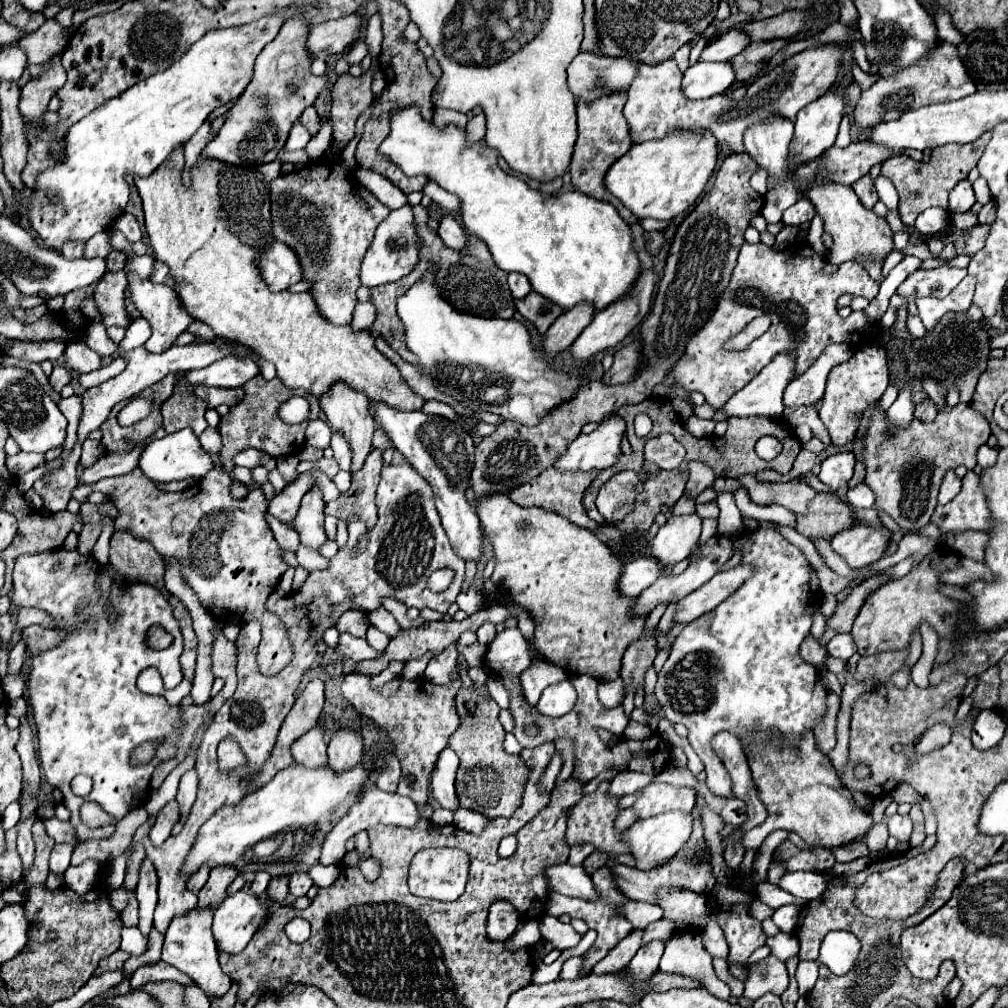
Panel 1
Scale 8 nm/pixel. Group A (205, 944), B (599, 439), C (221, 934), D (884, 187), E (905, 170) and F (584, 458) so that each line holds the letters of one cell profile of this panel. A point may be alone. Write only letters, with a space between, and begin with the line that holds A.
A
B F
C
D
E

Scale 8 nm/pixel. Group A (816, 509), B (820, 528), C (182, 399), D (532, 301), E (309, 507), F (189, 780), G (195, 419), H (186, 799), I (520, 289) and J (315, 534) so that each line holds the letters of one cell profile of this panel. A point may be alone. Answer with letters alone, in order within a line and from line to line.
A B
C G
D
E J
F H
I

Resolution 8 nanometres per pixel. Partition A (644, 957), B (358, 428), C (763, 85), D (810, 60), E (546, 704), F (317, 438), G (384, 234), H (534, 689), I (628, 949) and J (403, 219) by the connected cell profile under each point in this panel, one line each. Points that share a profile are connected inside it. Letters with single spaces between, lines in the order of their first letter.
A
B
C D
E
F
G J
H
I

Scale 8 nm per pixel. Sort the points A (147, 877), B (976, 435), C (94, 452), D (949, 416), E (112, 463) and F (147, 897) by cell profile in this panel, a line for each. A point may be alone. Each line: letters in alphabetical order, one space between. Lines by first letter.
A F
B D
C
E

